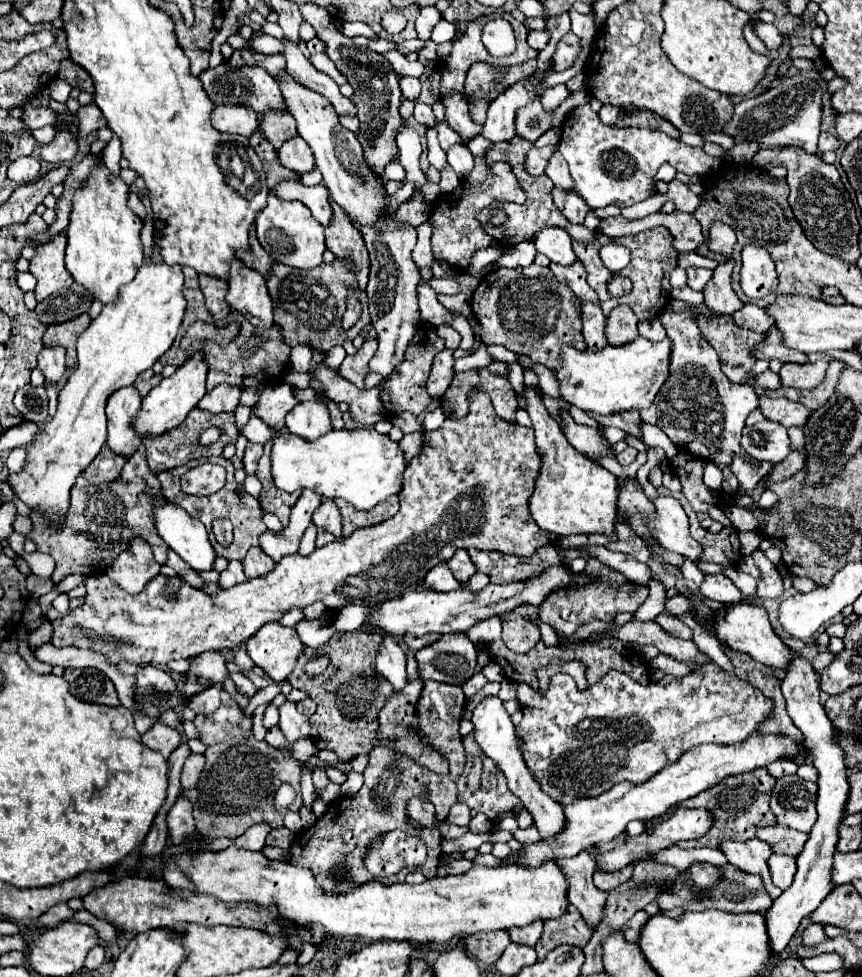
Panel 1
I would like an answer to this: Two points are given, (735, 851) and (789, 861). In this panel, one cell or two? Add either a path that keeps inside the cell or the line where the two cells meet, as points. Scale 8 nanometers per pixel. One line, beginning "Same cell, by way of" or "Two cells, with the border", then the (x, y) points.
Two cells, with the border (774, 853), (772, 857), (769, 858), (768, 861), (771, 873), (771, 880), (773, 881), (773, 884), (775, 886), (781, 888), (781, 890), (783, 891)

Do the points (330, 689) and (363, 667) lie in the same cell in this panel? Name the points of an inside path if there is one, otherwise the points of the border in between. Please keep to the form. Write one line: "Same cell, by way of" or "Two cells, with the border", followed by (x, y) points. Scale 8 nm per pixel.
Same cell, by way of (346, 672)

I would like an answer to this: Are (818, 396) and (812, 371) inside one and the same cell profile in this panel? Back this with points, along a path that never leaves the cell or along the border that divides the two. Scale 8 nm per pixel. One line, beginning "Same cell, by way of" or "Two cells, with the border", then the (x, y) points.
Two cells, with the border (782, 387), (793, 387), (798, 389), (816, 388), (825, 379), (828, 363)

